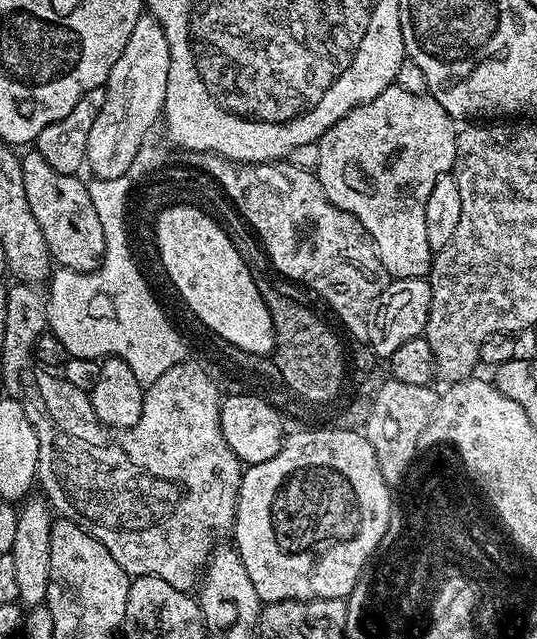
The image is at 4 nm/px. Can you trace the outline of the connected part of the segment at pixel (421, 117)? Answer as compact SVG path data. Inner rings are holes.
M391 86L371 102L353 108L317 141L319 162L315 169L325 196L347 210L372 238L379 262L393 280L428 277L435 250L427 242L427 197L440 176L452 173L457 157L458 125L452 116L428 94L411 93Z

